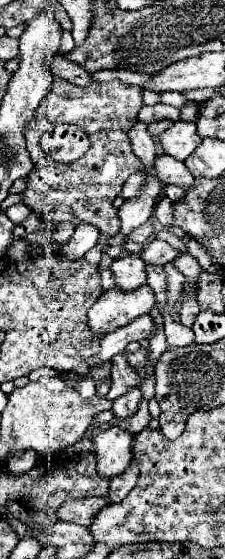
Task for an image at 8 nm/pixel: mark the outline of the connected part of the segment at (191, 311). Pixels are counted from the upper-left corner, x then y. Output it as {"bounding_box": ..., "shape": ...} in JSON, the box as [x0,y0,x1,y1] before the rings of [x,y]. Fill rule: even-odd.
{"bounding_box":[179,294,201,328],"shape":[[[185,294],[183,300],[181,300],[181,306],[179,306],[179,320],[181,320],[181,324],[187,326],[187,328],[191,328],[195,316],[199,314],[199,310],[201,308],[199,308],[197,300],[191,294]]]}

